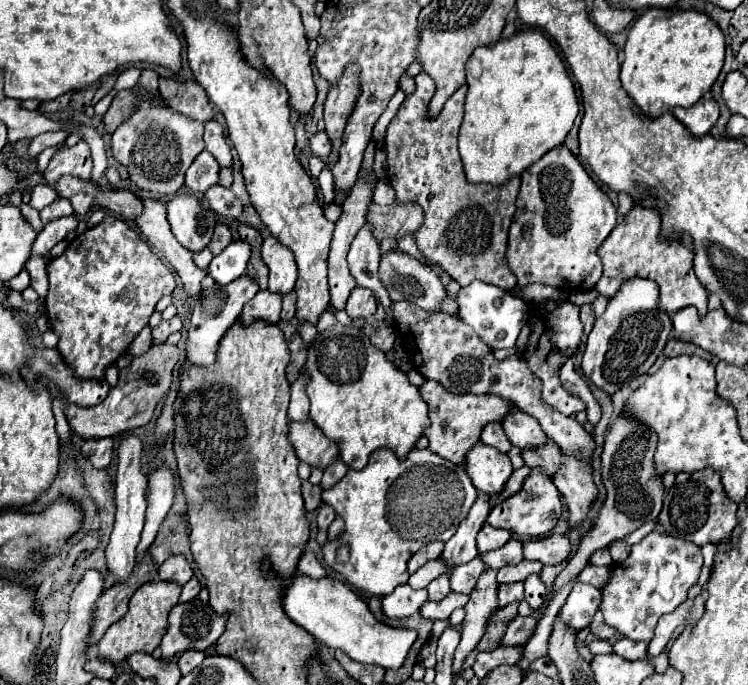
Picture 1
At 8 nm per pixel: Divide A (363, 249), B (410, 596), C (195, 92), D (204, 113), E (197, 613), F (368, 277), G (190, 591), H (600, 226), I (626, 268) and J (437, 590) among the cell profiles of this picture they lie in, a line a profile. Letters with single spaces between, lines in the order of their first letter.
A F
B
C D
E
G
H
I
J

